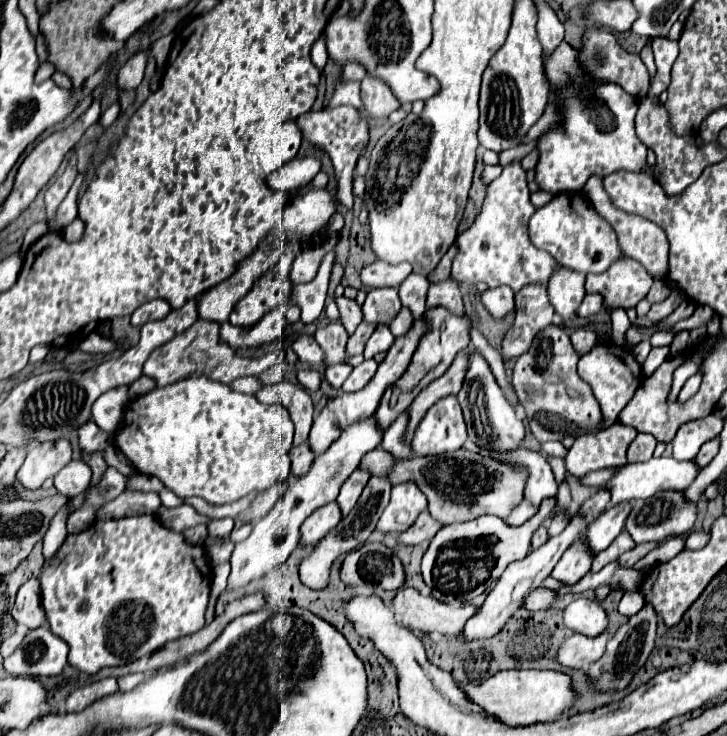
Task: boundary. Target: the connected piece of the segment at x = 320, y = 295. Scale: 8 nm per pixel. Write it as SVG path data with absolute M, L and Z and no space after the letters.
M329 254L325 258L319 274L311 282L293 286L291 300L295 300L295 306L301 308L301 320L305 324L317 320L321 310L323 310L323 306L325 306L325 294L327 294L327 282L329 282L331 264L333 264L333 256Z

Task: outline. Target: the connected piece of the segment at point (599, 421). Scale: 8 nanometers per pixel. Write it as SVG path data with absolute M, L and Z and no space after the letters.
M551 324L547 332L541 332L529 352L519 356L513 368L513 388L519 402L525 408L529 428L539 442L563 440L565 436L581 436L595 432L603 426L603 412L595 400L591 386L585 384L577 374L577 352L565 330Z

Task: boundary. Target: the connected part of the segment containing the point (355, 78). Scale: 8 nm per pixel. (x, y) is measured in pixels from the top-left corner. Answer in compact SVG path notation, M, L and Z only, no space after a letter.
M349 64L347 68L343 68L343 80L345 82L361 82L363 76L367 76L367 72L363 68L359 68L359 64Z

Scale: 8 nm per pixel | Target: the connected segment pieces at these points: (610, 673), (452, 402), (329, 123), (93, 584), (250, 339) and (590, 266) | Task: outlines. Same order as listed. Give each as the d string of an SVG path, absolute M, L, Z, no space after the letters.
M645 604L637 614L633 614L629 618L627 624L623 624L615 634L613 638L609 640L607 644L607 650L605 654L589 666L589 676L595 680L595 688L597 690L615 690L615 688L625 688L635 670L641 668L647 660L647 656L651 654L653 646L655 646L655 632L657 632L657 622L659 622L659 616L657 612L651 608L651 604Z
M443 396L433 404L415 430L411 448L417 456L433 456L463 448L467 440L465 420L455 396Z
M339 106L333 110L309 111L299 116L296 123L302 131L303 141L307 141L309 146L315 146L329 154L333 170L335 170L335 178L337 178L337 200L347 210L351 210L353 208L353 192L351 192L353 170L355 170L355 164L357 164L359 156L363 154L367 140L369 140L367 122L359 118L357 110L353 106Z
M143 514L95 520L87 530L69 534L55 558L43 562L39 584L51 632L69 644L69 664L83 674L95 674L105 666L129 664L171 640L199 632L209 606L209 578L211 566L203 546L187 542L181 532Z
M273 308L271 312L267 312L267 316L263 316L263 320L259 320L249 328L241 328L241 326L233 326L231 322L225 322L221 324L221 340L223 342L227 340L231 348L239 348L239 346L247 348L247 346L261 346L273 342L283 336L283 328L287 326L285 310L287 308Z
M559 192L551 202L537 208L529 220L529 238L535 248L549 252L561 266L581 274L603 274L609 266L623 258L615 228L607 224L583 192Z

